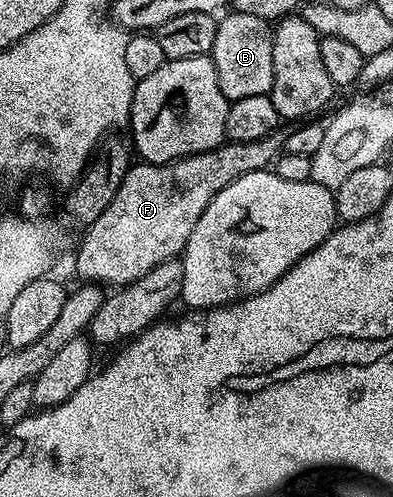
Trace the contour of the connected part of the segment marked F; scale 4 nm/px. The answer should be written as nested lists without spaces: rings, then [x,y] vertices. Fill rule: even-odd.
[[[276,130],[257,142],[224,142],[218,148],[186,156],[172,164],[132,163],[105,214],[82,233],[75,272],[80,281],[100,286],[122,286],[149,274],[153,266],[176,259],[187,244],[205,206],[241,174],[262,172],[284,151],[285,136]]]

